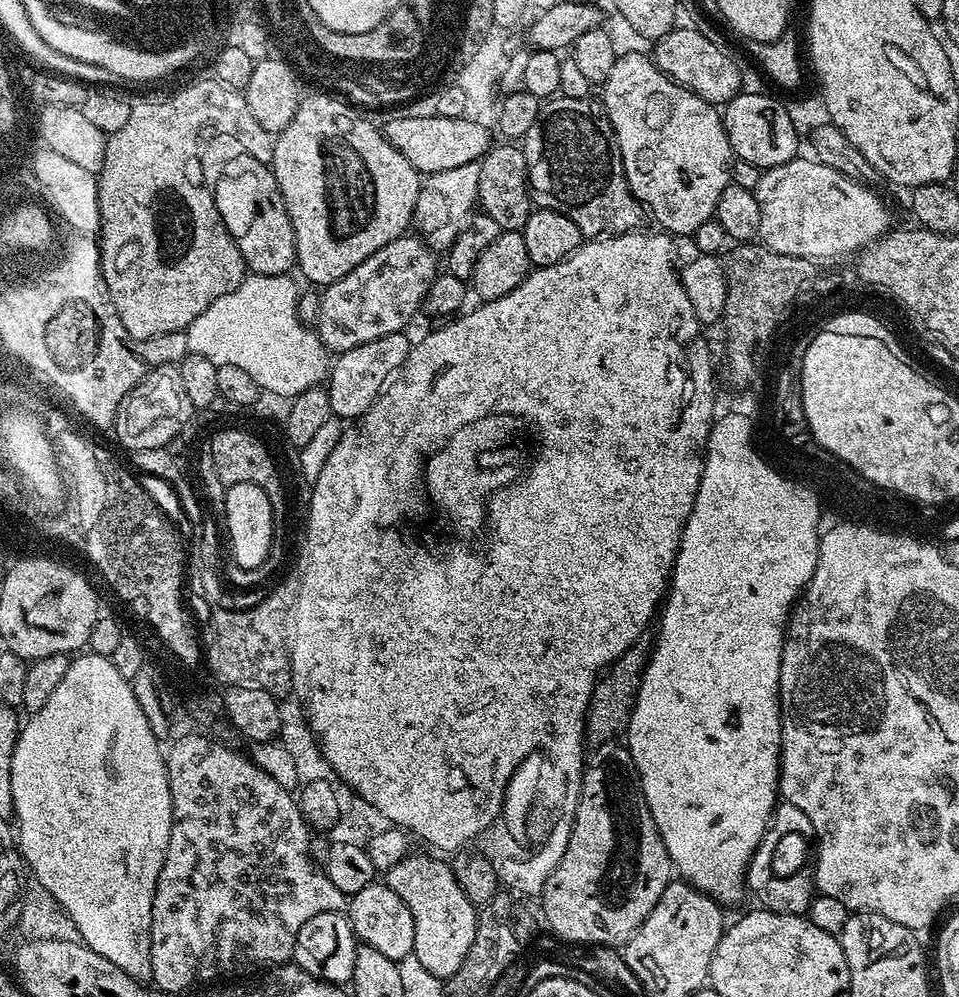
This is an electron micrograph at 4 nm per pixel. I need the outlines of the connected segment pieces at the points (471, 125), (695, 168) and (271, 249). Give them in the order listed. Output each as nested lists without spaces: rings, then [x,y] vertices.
[[[399,114],[382,124],[384,136],[414,166],[421,174],[431,174],[438,171],[453,170],[467,163],[474,163],[482,159],[488,153],[490,139],[488,140],[488,128],[468,116],[458,118],[414,118],[405,114]]]
[[[628,52],[625,56],[624,53],[617,55],[616,61],[614,62],[614,70],[610,70],[610,78],[604,80],[602,91],[604,91],[602,107],[616,135],[616,145],[622,154],[622,166],[624,167],[626,182],[630,186],[630,190],[650,213],[651,219],[653,216],[660,223],[657,225],[663,231],[676,238],[679,238],[679,236],[691,237],[698,230],[698,226],[702,226],[702,222],[706,222],[715,217],[718,198],[722,198],[722,190],[726,190],[726,186],[732,179],[732,165],[734,163],[732,147],[726,138],[724,118],[718,111],[717,105],[708,104],[698,94],[686,90],[681,84],[675,84],[671,76],[667,76],[662,70],[658,70],[658,66],[652,61],[651,55],[644,53],[643,56],[640,52]]]
[[[257,160],[251,164],[250,172],[226,174],[216,183],[218,214],[234,238],[249,273],[283,276],[296,268],[296,243],[290,214],[286,214],[286,202],[282,202],[271,167]]]

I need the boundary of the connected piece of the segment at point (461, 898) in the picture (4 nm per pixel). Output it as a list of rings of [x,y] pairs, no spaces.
[[[409,854],[393,864],[386,874],[386,882],[406,906],[414,918],[413,953],[440,981],[455,974],[458,966],[470,954],[476,933],[477,905],[463,892],[458,879],[452,873],[451,863],[435,860],[432,856]]]

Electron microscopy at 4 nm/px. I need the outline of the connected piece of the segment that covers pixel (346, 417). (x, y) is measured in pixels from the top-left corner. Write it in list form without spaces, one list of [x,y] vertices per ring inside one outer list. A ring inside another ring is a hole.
[[[404,332],[385,334],[383,338],[374,338],[374,342],[362,342],[362,346],[354,346],[354,350],[341,352],[331,361],[326,387],[334,416],[344,422],[352,422],[370,410],[386,378],[390,378],[390,374],[394,374],[410,354],[413,341],[406,337]]]

